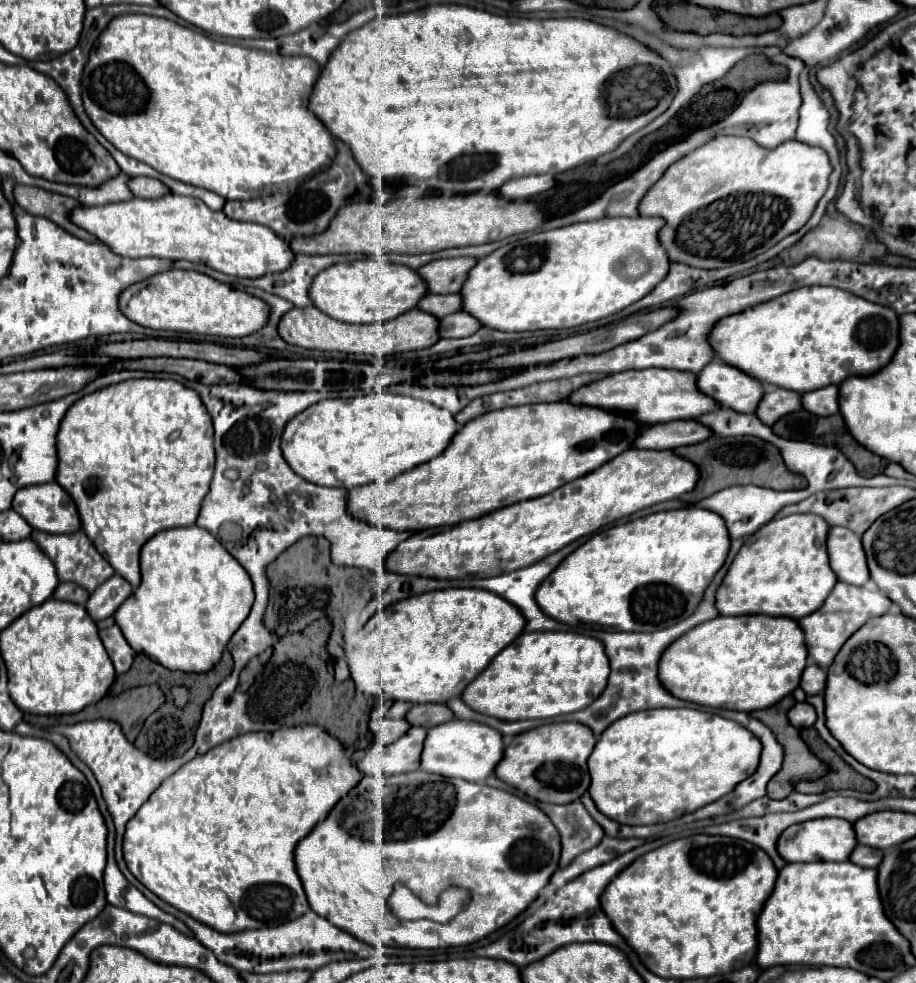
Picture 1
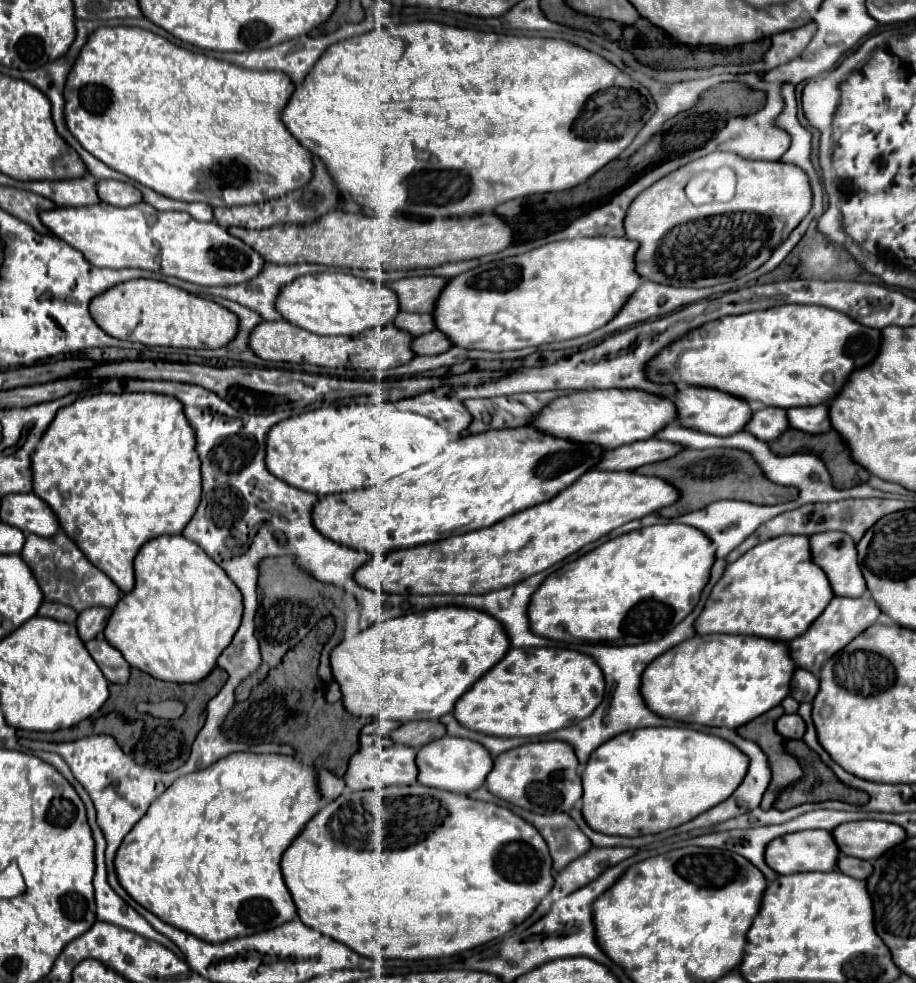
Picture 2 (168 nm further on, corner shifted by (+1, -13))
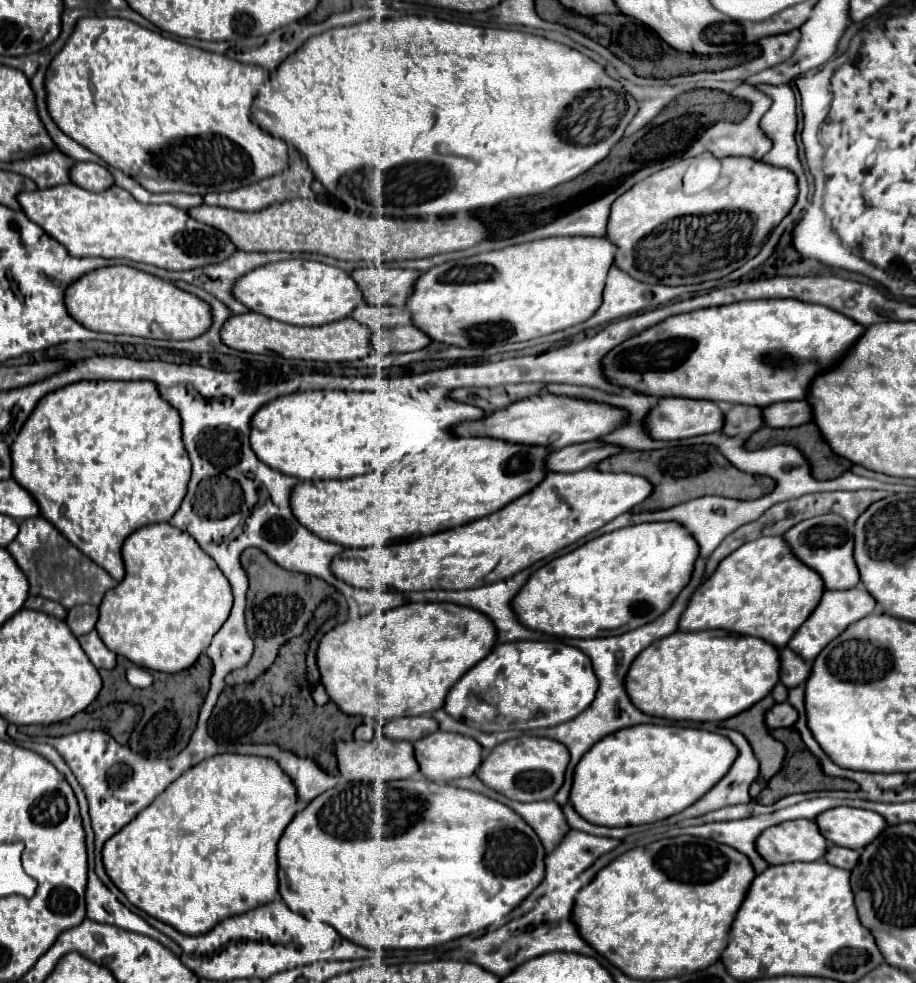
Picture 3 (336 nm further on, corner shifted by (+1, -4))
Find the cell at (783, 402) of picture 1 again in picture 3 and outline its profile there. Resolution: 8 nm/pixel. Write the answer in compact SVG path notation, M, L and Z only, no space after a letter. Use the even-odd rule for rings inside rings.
M734 405L724 413L724 435L740 435L742 439L750 437L758 427L762 427L762 415L760 407L748 407L748 405Z

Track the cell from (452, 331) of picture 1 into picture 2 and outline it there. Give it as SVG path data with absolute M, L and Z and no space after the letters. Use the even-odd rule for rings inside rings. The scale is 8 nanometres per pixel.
M434 330L434 332L428 332L424 336L418 336L414 338L412 342L412 350L420 356L428 356L428 354L442 354L446 350L450 350L454 344L452 340L440 332L440 330Z

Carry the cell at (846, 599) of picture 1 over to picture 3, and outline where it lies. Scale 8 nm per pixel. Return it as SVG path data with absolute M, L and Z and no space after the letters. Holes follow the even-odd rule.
M852 587L852 589L846 589L846 591L824 591L816 611L812 611L812 615L808 617L808 623L804 623L804 627L800 627L800 631L796 631L796 635L790 639L788 647L792 651L796 651L806 663L812 663L816 659L816 655L832 639L836 639L848 625L852 625L852 623L860 621L862 617L870 615L874 611L874 607L876 607L876 601L862 587Z

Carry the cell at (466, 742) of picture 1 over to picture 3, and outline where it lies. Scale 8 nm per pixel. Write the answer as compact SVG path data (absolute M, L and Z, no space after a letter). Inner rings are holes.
M436 731L414 743L414 757L420 765L420 773L426 779L444 783L444 781L452 781L452 779L460 779L460 777L468 777L468 775L476 773L476 769L480 767L480 761L482 761L482 747L470 737L464 737L458 733Z

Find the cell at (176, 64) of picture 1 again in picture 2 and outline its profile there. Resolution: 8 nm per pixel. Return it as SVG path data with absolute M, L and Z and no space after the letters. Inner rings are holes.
M102 26L90 34L86 46L82 48L82 54L78 56L78 60L76 60L76 64L68 76L68 82L64 88L64 98L66 98L64 112L66 112L66 124L68 124L70 132L80 140L80 144L90 154L94 154L98 160L102 160L104 164L108 164L116 172L122 172L128 178L140 182L142 186L154 188L158 194L164 194L164 196L174 198L174 200L184 200L184 202L226 200L228 206L242 206L242 204L258 204L264 200L278 198L282 194L288 194L288 192L294 192L296 188L306 186L312 180L312 154L310 154L310 150L304 148L294 136L290 136L288 128L282 122L282 110L288 104L294 90L296 90L296 84L292 84L292 80L288 80L288 76L284 76L284 72L260 72L260 70L240 68L236 64L224 62L224 60L214 58L203 52L194 52L187 47L176 46L176 44L168 42L166 38L152 34L150 30L130 28L130 26L116 26L116 28ZM262 174L274 178L276 184L264 180Z

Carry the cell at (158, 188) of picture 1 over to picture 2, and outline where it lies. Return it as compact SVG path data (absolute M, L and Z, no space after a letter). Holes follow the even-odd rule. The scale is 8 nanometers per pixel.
M100 180L98 192L100 192L100 198L112 206L134 206L134 204L144 202L136 186L118 182L118 180Z

